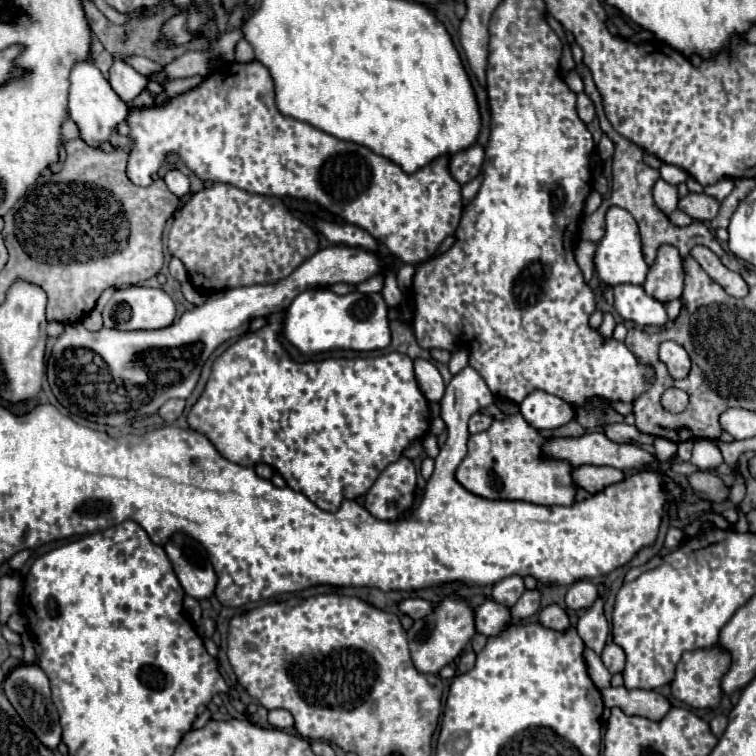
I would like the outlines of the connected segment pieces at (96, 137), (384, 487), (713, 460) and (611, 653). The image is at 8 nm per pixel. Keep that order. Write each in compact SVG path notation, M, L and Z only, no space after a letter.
M82 61L72 69L68 109L70 109L70 119L80 129L80 139L94 149L98 149L102 143L108 143L114 129L128 117L126 103L112 91L110 83L102 77L102 73L96 69L92 61Z
M400 457L388 465L366 493L366 509L382 521L398 521L414 505L416 467L412 459Z
M696 439L694 441L694 451L690 463L696 465L698 469L714 469L722 461L720 451L706 439Z
M608 643L602 651L602 663L610 673L622 673L626 665L626 655L616 643Z

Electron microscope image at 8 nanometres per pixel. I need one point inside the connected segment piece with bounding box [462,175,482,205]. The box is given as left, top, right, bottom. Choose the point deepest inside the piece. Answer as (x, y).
(469, 190)

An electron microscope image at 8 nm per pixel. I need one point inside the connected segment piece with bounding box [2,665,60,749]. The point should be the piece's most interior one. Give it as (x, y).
(27, 688)

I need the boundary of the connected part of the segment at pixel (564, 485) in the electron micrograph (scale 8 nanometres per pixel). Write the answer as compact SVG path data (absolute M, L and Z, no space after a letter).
M520 413L508 415L506 421L494 421L486 431L470 435L468 439L468 455L456 469L458 483L468 489L470 493L484 497L484 499L516 499L516 501L528 501L536 505L572 505L576 495L576 485L572 481L572 467L564 461L548 461L540 457L540 443L544 437L530 427Z

